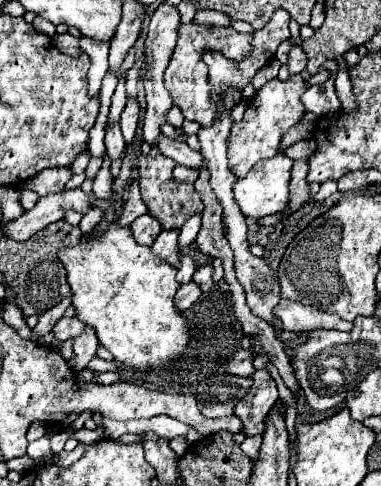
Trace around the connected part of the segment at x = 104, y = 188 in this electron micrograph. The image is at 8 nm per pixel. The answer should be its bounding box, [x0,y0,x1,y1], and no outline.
[93,154,115,200]

